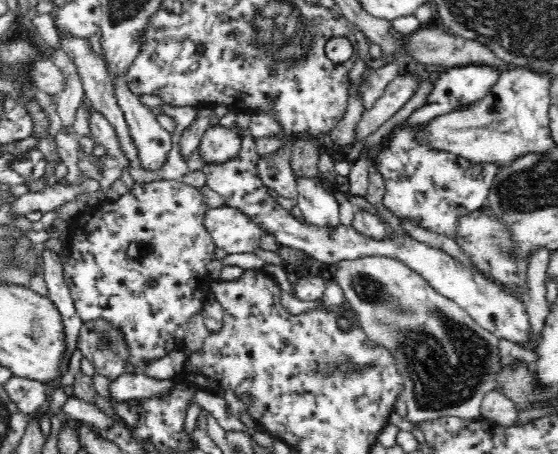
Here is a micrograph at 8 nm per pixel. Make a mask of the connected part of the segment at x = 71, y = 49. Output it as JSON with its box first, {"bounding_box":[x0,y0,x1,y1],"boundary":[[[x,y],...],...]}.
{"bounding_box":[58,33,146,171],"boundary":[[[58,33],[58,36],[60,37],[59,43],[61,49],[73,59],[73,63],[77,66],[77,72],[81,78],[87,100],[89,100],[96,109],[107,116],[107,119],[111,122],[111,126],[115,129],[117,142],[119,142],[119,149],[122,149],[125,159],[128,161],[128,165],[131,165],[133,169],[145,171],[146,169],[141,167],[138,144],[136,143],[136,140],[133,139],[130,126],[128,125],[127,120],[125,120],[125,113],[119,106],[112,79],[110,79],[110,76],[108,75],[107,67],[105,67],[104,63],[101,62],[101,60],[88,48],[86,39],[72,39],[66,37],[64,33]]]}

